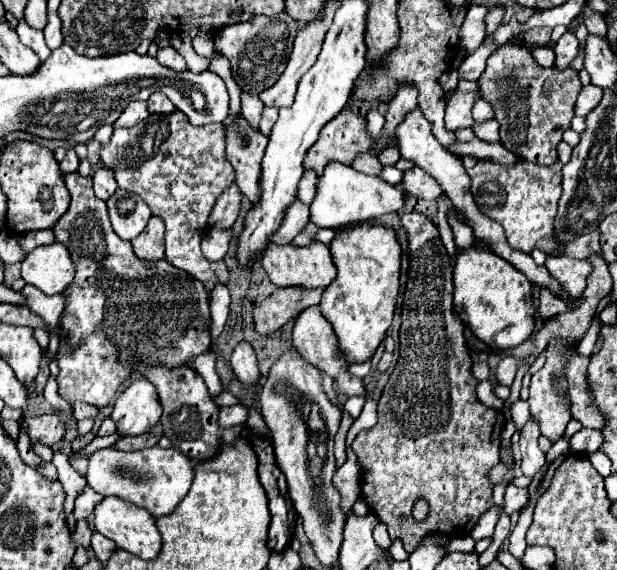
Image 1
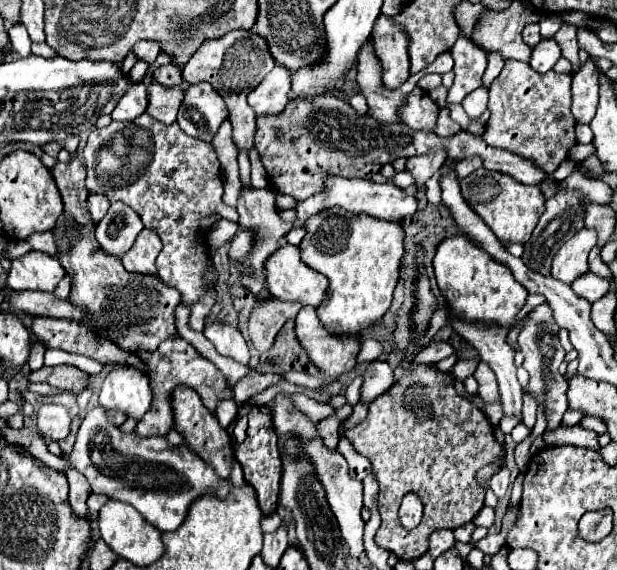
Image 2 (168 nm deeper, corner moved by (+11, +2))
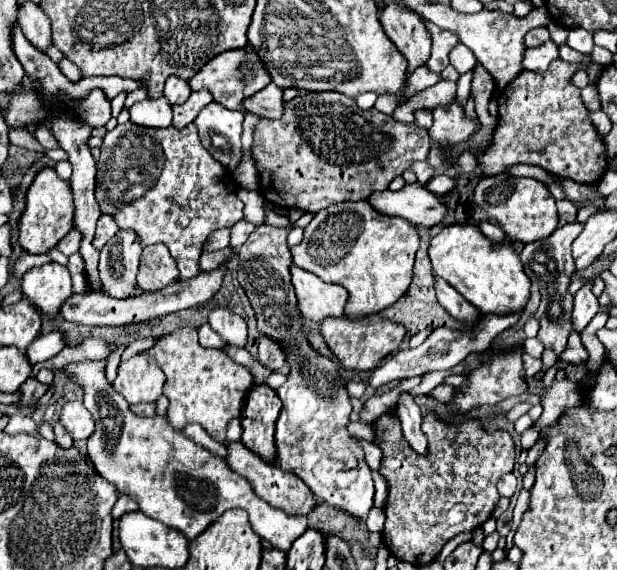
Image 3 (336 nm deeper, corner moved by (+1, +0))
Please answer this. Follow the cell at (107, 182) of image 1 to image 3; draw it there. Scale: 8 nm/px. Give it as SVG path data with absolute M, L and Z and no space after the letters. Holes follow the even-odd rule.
M101 215L97 221L97 233L95 233L95 247L101 249L115 233L119 231L119 225L115 225L115 219L109 215Z

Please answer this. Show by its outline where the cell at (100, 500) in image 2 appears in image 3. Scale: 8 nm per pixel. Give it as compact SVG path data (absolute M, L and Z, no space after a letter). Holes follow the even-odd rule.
M119 495L119 499L115 501L111 513L113 513L115 519L119 519L123 513L127 513L127 511L135 511L135 509L139 509L139 507L137 507L137 503L135 503L133 499L129 499L127 495Z

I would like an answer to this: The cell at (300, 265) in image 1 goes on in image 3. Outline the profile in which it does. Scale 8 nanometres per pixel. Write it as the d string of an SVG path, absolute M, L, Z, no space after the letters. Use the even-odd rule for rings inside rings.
M291 265L291 279L299 311L305 319L321 321L327 315L343 317L343 309L349 297L345 287L339 287L335 283L325 283L317 275L305 269L297 269L297 265Z

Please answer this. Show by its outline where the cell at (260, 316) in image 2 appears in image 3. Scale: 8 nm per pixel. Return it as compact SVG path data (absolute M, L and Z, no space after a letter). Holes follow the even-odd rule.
M261 337L261 343L259 343L259 361L271 369L271 371L277 371L283 367L285 363L285 357L283 357L283 349L279 349L279 345L275 345L275 341L271 341L269 337Z

